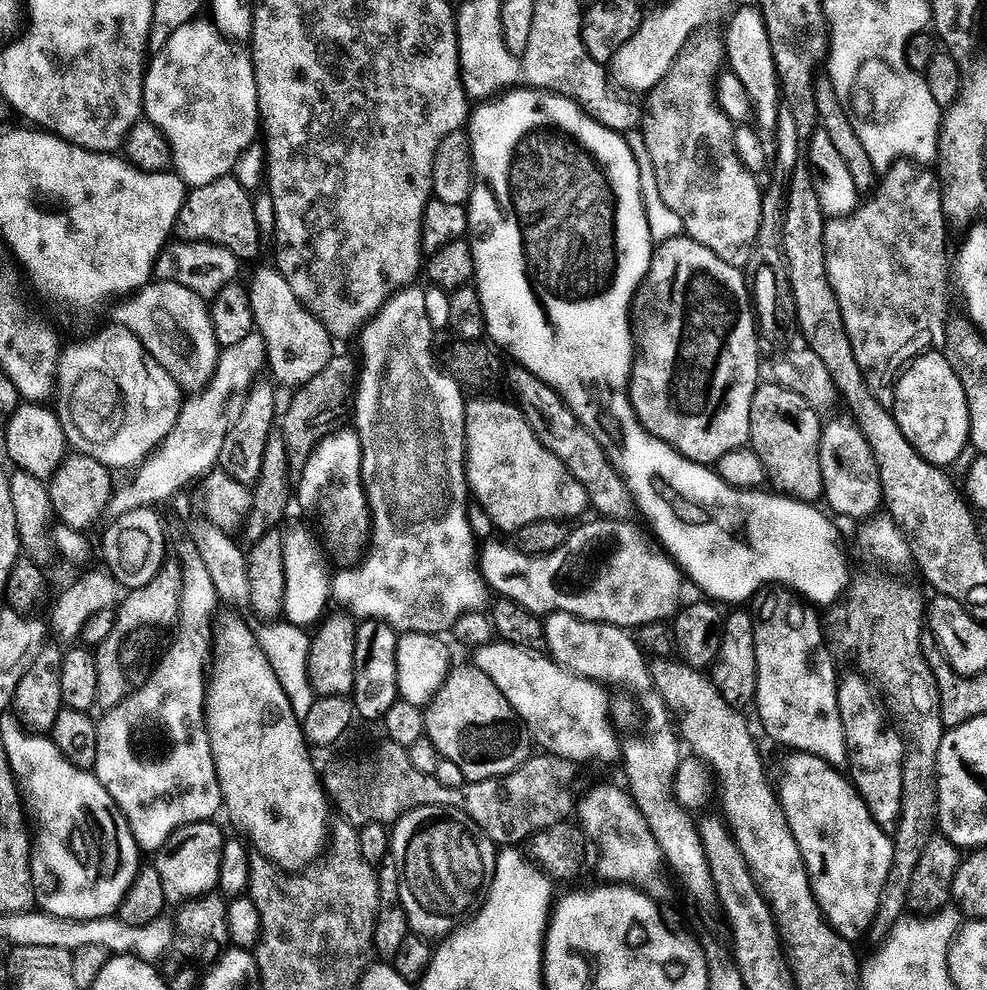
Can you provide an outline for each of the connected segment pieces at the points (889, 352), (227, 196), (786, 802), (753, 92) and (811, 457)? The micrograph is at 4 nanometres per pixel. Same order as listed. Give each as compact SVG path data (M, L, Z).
M901 158L883 173L882 179L875 185L872 197L865 199L851 216L837 216L828 220L824 231L824 253L826 254L826 268L828 281L838 298L838 306L842 310L842 318L846 326L846 334L854 346L854 358L858 358L858 366L868 377L868 383L873 389L887 382L888 376L895 377L905 366L912 363L918 356L923 356L935 344L944 340L944 332L940 327L948 320L948 280L950 284L950 252L948 256L948 216L944 213L946 192L942 187L942 180L931 172L931 167L921 166L911 158Z
M229 174L201 188L193 188L187 193L180 211L178 232L185 240L202 240L228 248L241 261L256 260L264 248L262 229L255 217L253 193L237 182L235 175Z
M796 752L784 764L784 777L778 783L780 805L784 807L786 818L790 822L790 830L800 847L804 864L808 868L808 876L812 880L812 893L820 903L820 909L832 928L843 938L853 942L859 941L860 935L867 933L872 927L874 918L880 909L880 899L884 893L886 882L890 878L890 870L894 862L896 846L893 837L885 829L874 822L870 810L864 800L844 776L821 756L810 756L806 752Z
M759 7L744 8L736 17L734 16L727 21L729 24L726 60L730 65L730 72L741 80L751 111L764 112L764 124L772 124L772 116L782 116L782 106L780 106L782 105L782 89L763 11Z
M775 382L761 383L752 403L751 447L764 459L781 493L794 500L815 505L824 500L820 465L821 413L808 405L806 398Z

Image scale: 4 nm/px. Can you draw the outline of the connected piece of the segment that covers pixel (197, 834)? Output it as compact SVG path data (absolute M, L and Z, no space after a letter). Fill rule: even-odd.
M216 822L191 824L179 828L154 856L154 867L161 878L162 889L169 905L183 905L215 893L220 887L222 854L226 833Z

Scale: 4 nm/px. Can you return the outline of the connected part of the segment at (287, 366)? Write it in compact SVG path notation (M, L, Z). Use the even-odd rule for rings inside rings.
M275 267L258 269L247 289L256 319L255 331L265 340L267 367L270 370L272 368L271 379L281 389L300 389L331 362L334 337L325 330L323 322L304 307L304 303L294 294L288 279Z

